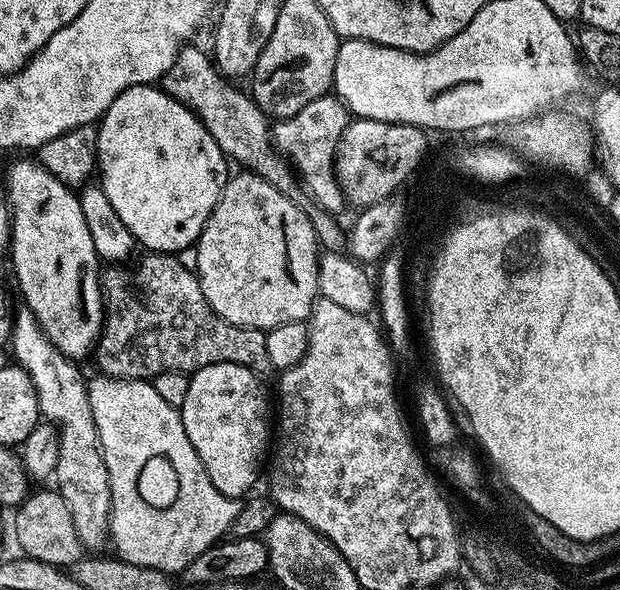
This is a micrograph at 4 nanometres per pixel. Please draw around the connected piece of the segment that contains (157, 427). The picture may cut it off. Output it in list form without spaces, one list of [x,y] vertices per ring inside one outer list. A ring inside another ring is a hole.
[[[96,376],[96,379],[88,382],[88,399],[90,408],[94,412],[94,424],[98,428],[100,437],[100,450],[104,453],[112,485],[112,518],[116,522],[116,527],[110,532],[118,532],[118,538],[122,538],[121,544],[114,548],[115,553],[119,555],[127,550],[127,561],[132,565],[150,568],[150,562],[152,562],[152,569],[182,572],[195,558],[202,556],[202,552],[215,546],[231,531],[232,521],[241,510],[241,503],[235,498],[222,496],[222,492],[214,492],[214,484],[202,460],[194,452],[194,444],[190,444],[190,436],[186,436],[179,409],[162,400],[151,381]],[[152,454],[168,454],[172,458],[174,469],[171,473],[178,482],[173,502],[169,505],[162,504],[156,510],[152,510],[146,502],[138,498],[138,492],[134,486],[136,472],[144,472],[142,462]]]

